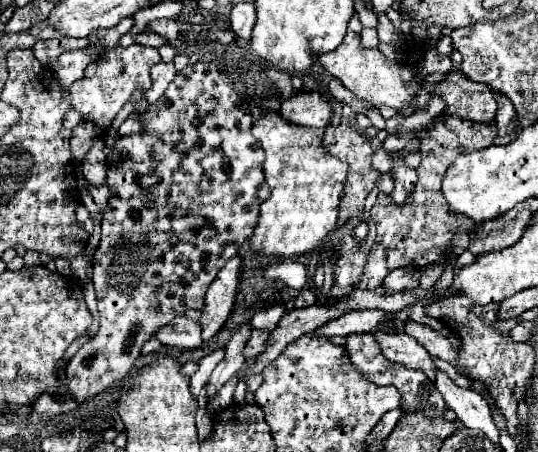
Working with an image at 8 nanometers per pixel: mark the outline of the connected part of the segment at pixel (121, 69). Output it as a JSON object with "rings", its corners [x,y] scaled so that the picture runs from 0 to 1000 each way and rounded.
{"rings":[[[242,100],[234,108],[216,104],[212,113],[201,113],[197,131],[190,139],[167,139],[156,157],[156,170],[138,179],[130,192],[130,228],[134,237],[156,259],[156,268],[178,272],[182,281],[197,285],[208,277],[212,259],[219,254],[219,246],[245,223],[245,206],[253,197],[260,197],[264,206],[271,206],[271,197],[279,197],[283,179],[279,179],[279,148],[286,139],[297,135],[294,131],[275,131],[275,117],[290,117],[290,108],[279,104],[264,104],[264,100]]]}

